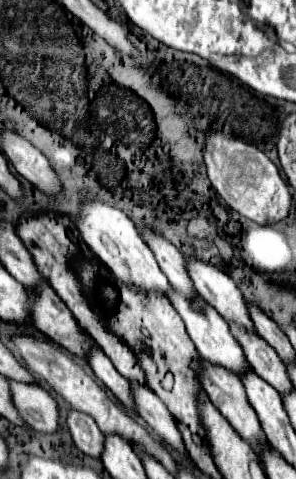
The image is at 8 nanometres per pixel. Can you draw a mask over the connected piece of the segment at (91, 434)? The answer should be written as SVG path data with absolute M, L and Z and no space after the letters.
M73 409L67 417L67 427L69 427L69 433L73 437L75 447L81 453L85 453L93 459L101 459L101 453L105 447L105 435L99 431L93 417Z

